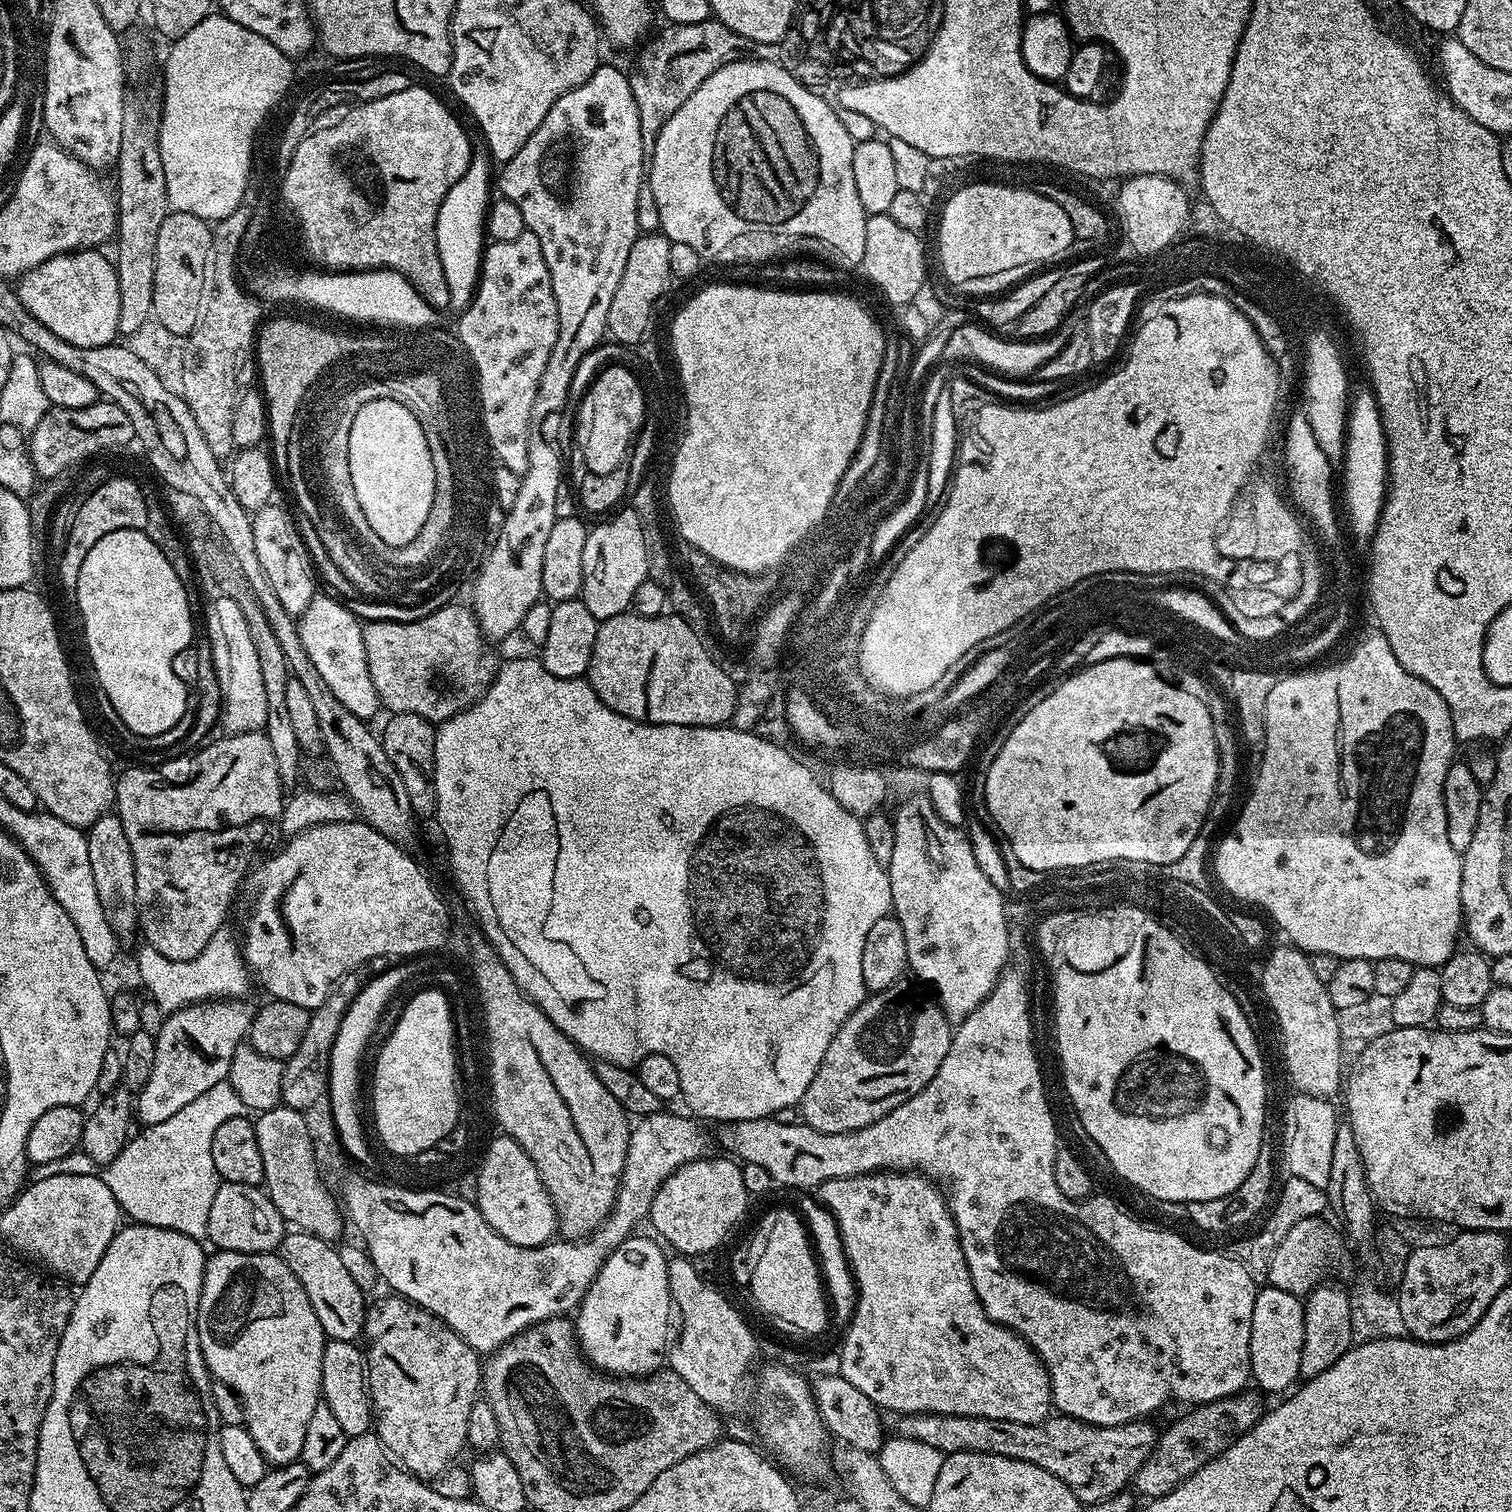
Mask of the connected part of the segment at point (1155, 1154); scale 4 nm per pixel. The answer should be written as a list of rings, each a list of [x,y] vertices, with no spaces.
[[[1160,924],[1156,928],[1144,928],[1144,932],[1140,932],[1140,936],[1136,936],[1136,948],[1132,948],[1132,952],[1128,952],[1128,956],[1124,956],[1124,960],[1120,960],[1120,964],[1116,964],[1116,968],[1112,968],[1112,972],[1100,972],[1100,976],[1076,976],[1076,972],[1068,972],[1068,968],[1056,968],[1054,974],[1056,975],[1056,1048],[1060,1051],[1060,1068],[1064,1071],[1064,1088],[1068,1091],[1069,1098],[1072,1099],[1072,1108],[1076,1111],[1076,1116],[1080,1119],[1085,1134],[1100,1147],[1100,1152],[1108,1159],[1109,1166],[1126,1183],[1141,1188],[1146,1195],[1153,1196],[1156,1200],[1169,1200],[1170,1203],[1181,1204],[1181,1206],[1222,1198],[1238,1186],[1242,1186],[1246,1174],[1250,1174],[1250,1170],[1266,1140],[1264,1139],[1264,1056],[1260,1053],[1260,1044],[1256,1041],[1256,1032],[1252,1029],[1247,1014],[1240,1009],[1240,1004],[1232,997],[1231,990],[1216,977],[1218,975],[1217,969],[1212,964],[1192,954],[1174,933]]]

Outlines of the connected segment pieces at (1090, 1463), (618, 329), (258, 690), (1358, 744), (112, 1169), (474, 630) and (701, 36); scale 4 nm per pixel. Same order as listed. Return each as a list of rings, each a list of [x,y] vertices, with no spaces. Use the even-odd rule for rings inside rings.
[[[909,1412],[895,1417],[895,1435],[901,1440],[922,1442],[934,1450],[994,1454],[1030,1462],[1046,1474],[1054,1474],[1078,1498],[1081,1505],[1100,1504],[1111,1496],[1121,1495],[1133,1483],[1136,1472],[1150,1458],[1156,1445],[1158,1428],[1147,1419],[1132,1420],[1118,1426],[1094,1426],[1069,1416],[1053,1414],[1041,1424],[1006,1422],[1002,1418],[947,1416],[933,1412]]]
[[[654,231],[637,235],[634,246],[630,246],[626,270],[622,270],[622,282],[618,282],[618,290],[614,290],[614,299],[610,302],[607,335],[615,343],[636,346],[649,335],[648,323],[652,320],[652,311],[663,298],[668,284],[673,283],[670,274],[671,245],[672,241],[667,236]]]
[[[222,595],[208,608],[208,632],[206,639],[212,643],[214,670],[218,674],[220,687],[220,719],[223,731],[228,734],[238,732],[258,732],[266,722],[266,686],[262,684],[262,669],[258,667],[258,654],[254,651],[254,642],[246,626],[238,602]]]
[[[1379,630],[1368,632],[1352,649],[1349,650],[1348,656],[1341,658],[1337,664],[1328,664],[1325,668],[1316,669],[1312,666],[1307,670],[1296,670],[1293,676],[1280,676],[1276,681],[1274,690],[1270,690],[1270,694],[1266,697],[1266,710],[1264,711],[1264,747],[1262,755],[1264,761],[1260,764],[1260,773],[1256,776],[1256,785],[1252,788],[1252,797],[1244,804],[1244,809],[1240,812],[1240,817],[1236,820],[1236,825],[1232,828],[1232,833],[1214,848],[1216,854],[1216,876],[1220,879],[1220,884],[1233,896],[1236,900],[1245,900],[1248,904],[1253,904],[1256,908],[1261,908],[1263,915],[1267,917],[1273,924],[1276,923],[1282,931],[1288,932],[1288,936],[1295,947],[1303,950],[1305,953],[1311,954],[1321,952],[1322,954],[1330,954],[1341,960],[1349,960],[1350,958],[1362,958],[1373,962],[1382,958],[1402,958],[1406,962],[1410,962],[1413,966],[1421,968],[1439,968],[1451,958],[1453,952],[1457,951],[1458,944],[1456,939],[1462,936],[1462,856],[1450,846],[1450,838],[1446,838],[1446,806],[1444,805],[1444,783],[1446,782],[1446,770],[1450,770],[1450,766],[1454,763],[1452,756],[1458,747],[1458,741],[1454,734],[1454,726],[1450,718],[1450,710],[1446,706],[1446,702],[1442,698],[1442,694],[1438,694],[1438,690],[1431,688],[1426,682],[1422,682],[1420,678],[1414,678],[1414,674],[1410,674],[1398,662],[1398,658],[1394,658],[1394,650],[1390,650],[1390,642],[1386,642],[1384,633]]]
[[[227,1080],[210,1086],[205,1093],[194,1098],[193,1102],[178,1110],[174,1116],[160,1124],[144,1126],[138,1137],[131,1137],[120,1151],[114,1162],[105,1165],[100,1177],[106,1182],[119,1203],[121,1211],[133,1223],[158,1226],[162,1229],[174,1230],[176,1233],[186,1234],[187,1237],[198,1241],[205,1241],[208,1237],[208,1215],[212,1207],[212,1201],[218,1190],[221,1178],[214,1165],[213,1136],[219,1126],[226,1122],[227,1118],[247,1115],[247,1108],[238,1092],[234,1090]]]
[[[451,602],[420,621],[400,624],[384,620],[363,625],[370,678],[389,713],[418,714],[443,722],[478,703],[496,680],[498,659],[492,653],[493,645],[486,642],[471,607],[458,603]]]
[[[715,18],[694,22],[690,26],[664,26],[654,36],[639,49],[640,57],[628,76],[638,106],[642,142],[646,146],[655,144],[664,123],[678,111],[682,102],[686,102],[686,98],[690,98],[690,94],[694,94],[694,90],[698,90],[698,86],[702,86],[702,82],[706,82],[706,78],[710,78],[710,74],[735,60],[759,60],[762,56],[761,44],[742,38],[742,34],[730,30],[730,26]]]

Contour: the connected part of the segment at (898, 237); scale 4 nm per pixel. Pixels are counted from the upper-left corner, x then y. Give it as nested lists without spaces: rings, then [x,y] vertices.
[[[886,214],[868,217],[866,222],[866,254],[864,255],[862,271],[880,287],[881,294],[892,304],[911,305],[919,288],[926,284],[926,278],[924,278],[924,248],[920,245],[920,239],[921,237],[917,233],[902,230],[902,226],[898,226],[898,222],[894,222],[894,218],[890,218]]]

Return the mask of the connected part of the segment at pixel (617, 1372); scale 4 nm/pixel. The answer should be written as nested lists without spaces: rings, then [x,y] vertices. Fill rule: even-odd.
[[[633,1234],[623,1240],[610,1254],[610,1258],[606,1258],[602,1270],[592,1279],[591,1286],[579,1301],[580,1313],[574,1316],[578,1348],[583,1359],[601,1373],[617,1378],[643,1378],[661,1371],[670,1348],[668,1319],[671,1316],[673,1319],[674,1305],[668,1281],[669,1257],[664,1256],[665,1249],[651,1235],[640,1235]]]

